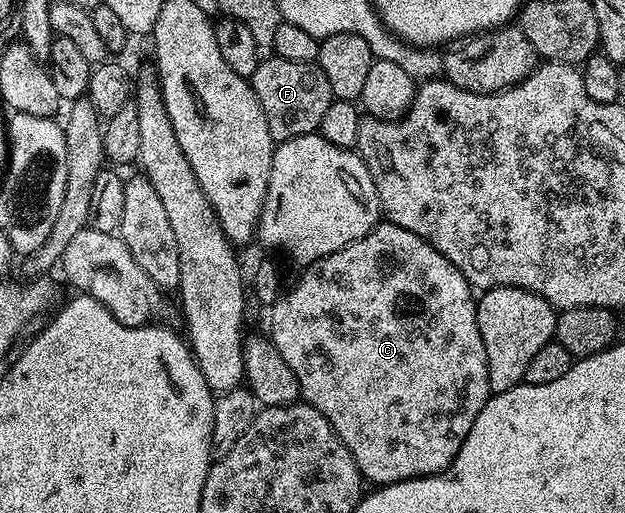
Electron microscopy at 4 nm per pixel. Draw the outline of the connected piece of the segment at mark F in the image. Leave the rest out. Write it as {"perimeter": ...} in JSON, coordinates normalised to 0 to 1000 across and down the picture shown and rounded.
{"perimeter":[[[442,107],[413,117],[402,164],[414,193],[414,209],[421,209],[427,255],[434,255],[443,279],[509,257],[517,240],[517,222],[536,195],[530,162],[523,162],[523,146],[517,146],[506,123],[466,123],[466,115]]]}

